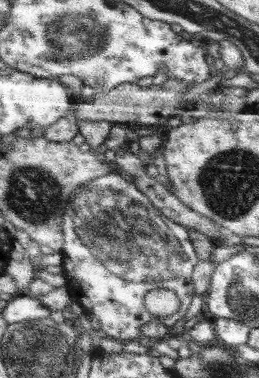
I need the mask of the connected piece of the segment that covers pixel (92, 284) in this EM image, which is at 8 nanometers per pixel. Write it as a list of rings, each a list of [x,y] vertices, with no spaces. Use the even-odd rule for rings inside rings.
[[[111,173],[79,188],[63,225],[66,229],[66,247],[63,249],[66,286],[74,302],[99,319],[102,334],[126,343],[138,340],[142,336],[141,326],[147,323],[163,324],[171,330],[172,325],[184,319],[195,294],[192,271],[199,260],[190,243],[189,230],[163,215],[151,199],[142,193],[135,180],[123,173]],[[159,288],[173,290],[180,299],[180,309],[170,317],[153,316],[145,308],[145,294]]]

